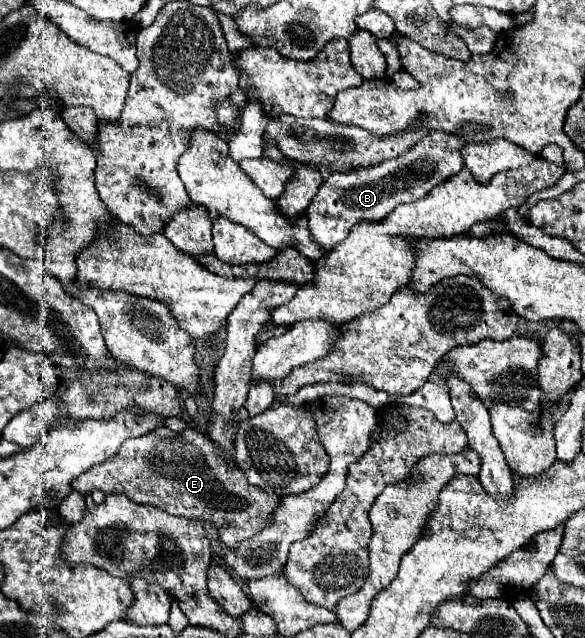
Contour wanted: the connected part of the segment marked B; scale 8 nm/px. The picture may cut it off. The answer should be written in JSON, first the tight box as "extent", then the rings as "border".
{"extent":[304,131,464,253],"border":[[[432,131],[398,159],[384,161],[368,169],[330,173],[320,185],[316,197],[310,201],[308,209],[304,211],[312,239],[328,253],[348,237],[348,231],[356,221],[380,221],[396,205],[418,201],[432,187],[444,183],[448,177],[456,175],[464,167],[464,159],[460,153],[462,147],[464,139],[456,137],[454,133]]]}

